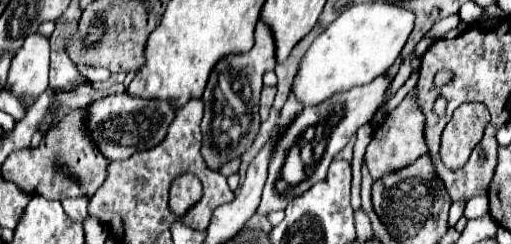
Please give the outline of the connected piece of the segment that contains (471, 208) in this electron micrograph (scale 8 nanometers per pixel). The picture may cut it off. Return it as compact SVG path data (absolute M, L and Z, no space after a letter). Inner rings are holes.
M475 196L466 203L463 216L475 219L489 214L489 200L487 196Z

